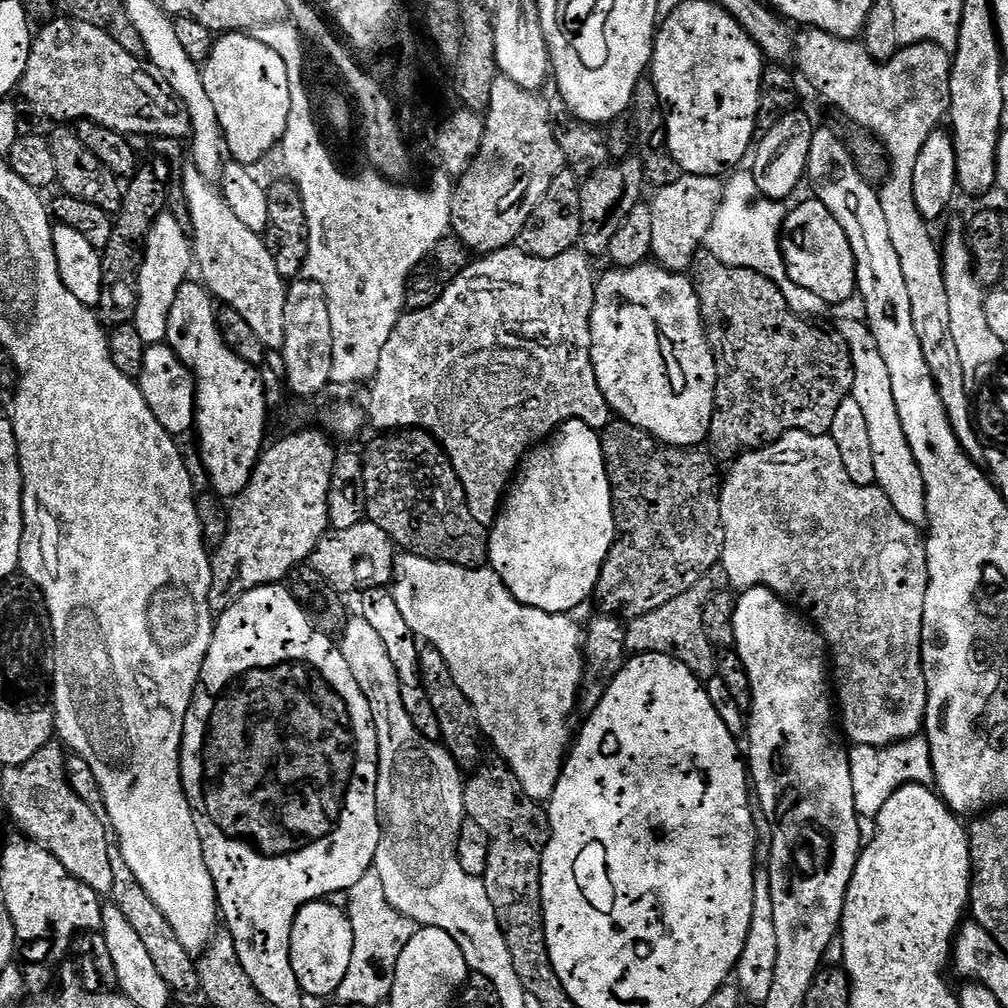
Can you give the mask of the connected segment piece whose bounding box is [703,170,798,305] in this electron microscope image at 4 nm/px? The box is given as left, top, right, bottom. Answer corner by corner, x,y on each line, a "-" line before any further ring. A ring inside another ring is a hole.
733,171
727,177
718,214
714,214
714,222
706,234
703,247
714,254
714,258
726,262
732,268
753,268
761,272
778,286
778,290
782,290
788,304
795,305
798,289
788,277
784,256
780,253
780,233
784,230
784,220
789,211
787,203
772,200
762,194
762,190
758,190
758,182
752,177
751,171

